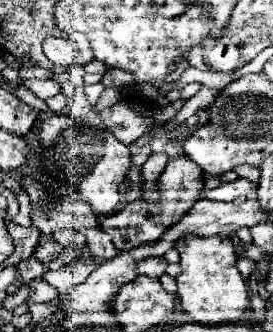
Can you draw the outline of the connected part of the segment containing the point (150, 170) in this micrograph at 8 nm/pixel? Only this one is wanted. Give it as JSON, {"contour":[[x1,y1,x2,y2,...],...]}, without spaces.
{"contour":[[161,151,153,153,143,165,143,199,155,199,155,191,151,191,151,187,155,187,155,179,159,179,167,161,169,161,167,153]]}

